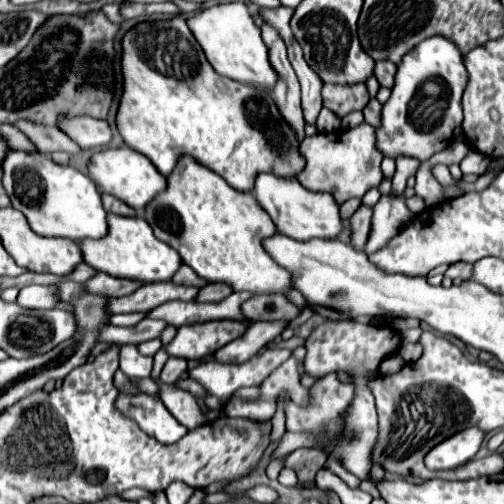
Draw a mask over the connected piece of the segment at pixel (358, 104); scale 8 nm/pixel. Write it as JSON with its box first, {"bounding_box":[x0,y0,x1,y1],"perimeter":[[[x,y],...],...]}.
{"bounding_box":[322,84,368,118],"perimeter":[[[324,84],[322,88],[322,106],[332,110],[340,118],[344,118],[354,110],[362,110],[366,104],[368,104],[366,84],[354,84],[354,86]]]}

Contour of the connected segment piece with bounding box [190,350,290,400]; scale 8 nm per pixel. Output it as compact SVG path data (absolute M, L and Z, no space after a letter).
M262 350L242 364L206 360L190 370L190 378L198 380L212 396L228 400L240 386L258 386L266 374L276 370L288 356L290 350Z

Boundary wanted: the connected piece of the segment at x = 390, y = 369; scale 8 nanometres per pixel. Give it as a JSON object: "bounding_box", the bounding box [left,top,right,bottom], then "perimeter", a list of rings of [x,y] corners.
{"bounding_box":[380,356,404,376],"perimeter":[[[396,356],[396,358],[388,358],[388,360],[384,360],[382,364],[380,364],[380,376],[382,374],[396,374],[396,372],[400,372],[402,368],[404,368],[404,360],[400,358],[400,356]]]}

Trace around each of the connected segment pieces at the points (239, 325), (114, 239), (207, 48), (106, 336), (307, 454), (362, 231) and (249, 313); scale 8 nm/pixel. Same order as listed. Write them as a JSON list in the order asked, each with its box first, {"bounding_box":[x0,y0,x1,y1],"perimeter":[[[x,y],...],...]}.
[{"bounding_box":[166,320,248,360],"perimeter":[[[212,320],[202,324],[180,326],[176,338],[166,346],[170,356],[200,360],[208,354],[226,346],[228,342],[240,338],[248,326],[238,320]]]},{"bounding_box":[78,214,180,282],"perimeter":[[[108,214],[108,234],[104,238],[86,238],[84,242],[78,242],[80,250],[84,250],[84,262],[90,264],[96,270],[104,270],[110,276],[116,278],[132,278],[142,282],[164,282],[174,276],[174,272],[180,268],[180,256],[176,250],[172,250],[168,244],[160,242],[154,234],[148,222],[142,216],[126,218]]]},{"bounding_box":[186,2,276,88],"perimeter":[[[228,2],[228,4],[204,8],[192,18],[188,18],[186,22],[194,38],[202,46],[208,62],[218,74],[238,82],[262,84],[262,86],[274,88],[276,72],[268,62],[268,48],[260,36],[260,28],[254,24],[250,10],[244,2]]]},{"bounding_box":[98,318,168,344],"perimeter":[[[144,318],[134,328],[118,328],[118,326],[106,326],[100,334],[98,342],[114,342],[114,344],[140,344],[150,338],[160,338],[162,330],[168,324],[164,320]]]},{"bounding_box":[286,450,326,488],"perimeter":[[[296,450],[286,458],[286,466],[298,476],[296,488],[316,488],[316,472],[324,466],[326,454],[320,450]]]},{"bounding_box":[350,206,372,250],"perimeter":[[[360,206],[352,218],[350,218],[350,246],[360,250],[370,234],[370,222],[372,222],[372,208]]]},{"bounding_box":[240,294,300,320],"perimeter":[[[260,294],[252,296],[240,306],[246,318],[250,320],[294,320],[300,314],[300,308],[288,302],[282,294]]]}]

